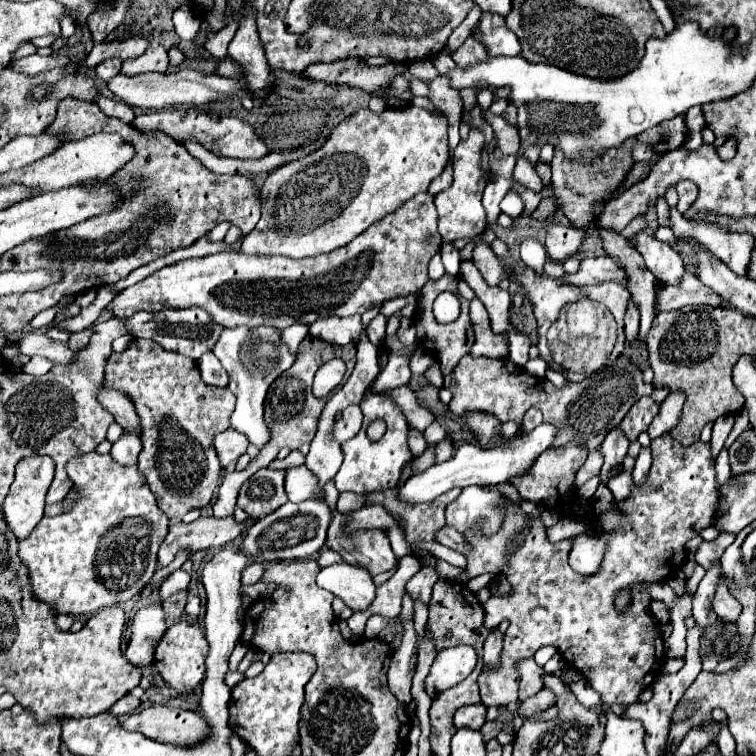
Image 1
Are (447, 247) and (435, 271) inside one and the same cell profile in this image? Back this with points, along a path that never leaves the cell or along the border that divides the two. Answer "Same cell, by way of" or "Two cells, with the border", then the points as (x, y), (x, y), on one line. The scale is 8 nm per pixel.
Two cells, with the border (440, 250), (443, 256), (443, 264), (445, 266), (446, 273)

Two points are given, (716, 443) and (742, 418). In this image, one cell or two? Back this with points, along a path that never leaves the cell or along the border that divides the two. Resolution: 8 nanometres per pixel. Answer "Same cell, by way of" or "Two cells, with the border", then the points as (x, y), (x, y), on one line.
Two cells, with the border (724, 447), (725, 440), (727, 440), (729, 434), (731, 433), (731, 430), (733, 429), (736, 415)

